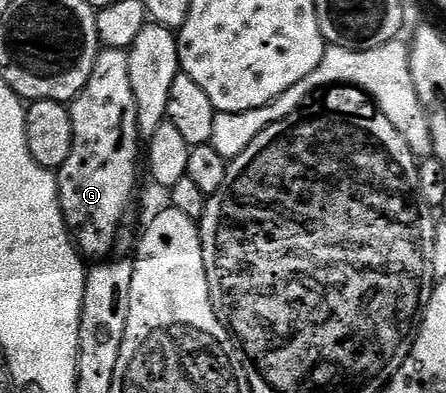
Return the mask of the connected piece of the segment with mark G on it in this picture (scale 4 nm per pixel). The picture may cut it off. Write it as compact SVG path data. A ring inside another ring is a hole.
M103 48L98 54L98 62L80 95L69 106L72 119L74 142L72 155L57 170L58 202L70 229L79 253L83 258L106 259L111 256L114 244L122 233L122 224L134 209L138 197L138 161L140 165L140 134L136 99L132 95L132 83L128 75L128 53L124 49Z

